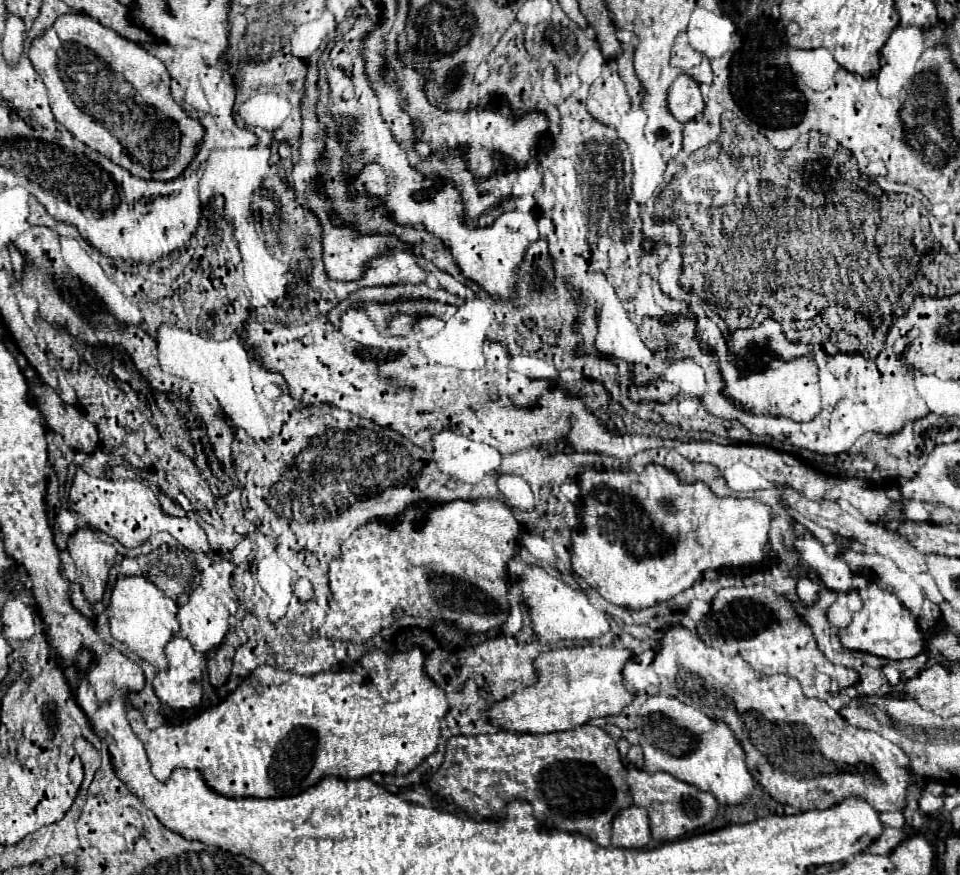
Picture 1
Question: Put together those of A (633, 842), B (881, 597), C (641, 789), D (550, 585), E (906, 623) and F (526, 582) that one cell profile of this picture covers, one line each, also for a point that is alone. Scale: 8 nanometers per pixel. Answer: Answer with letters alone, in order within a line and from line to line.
A
B E
C
D F

